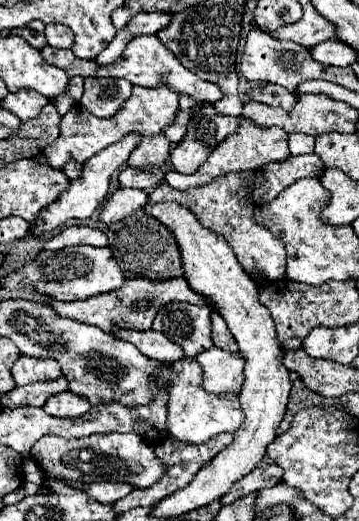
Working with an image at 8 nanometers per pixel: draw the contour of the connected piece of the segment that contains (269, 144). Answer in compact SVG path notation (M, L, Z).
M242 119L240 131L236 135L230 135L228 139L224 139L224 143L220 143L212 151L212 155L208 157L208 161L196 173L183 175L174 171L174 174L171 175L170 171L166 173L166 181L168 181L170 187L186 191L186 189L192 189L196 185L212 183L216 177L226 175L226 173L246 171L246 169L260 169L266 163L280 163L280 161L286 161L288 157L290 157L290 151L288 151L288 133L284 133L284 129L274 127L274 131L264 131L264 129L258 129L256 125L248 123L246 119Z

